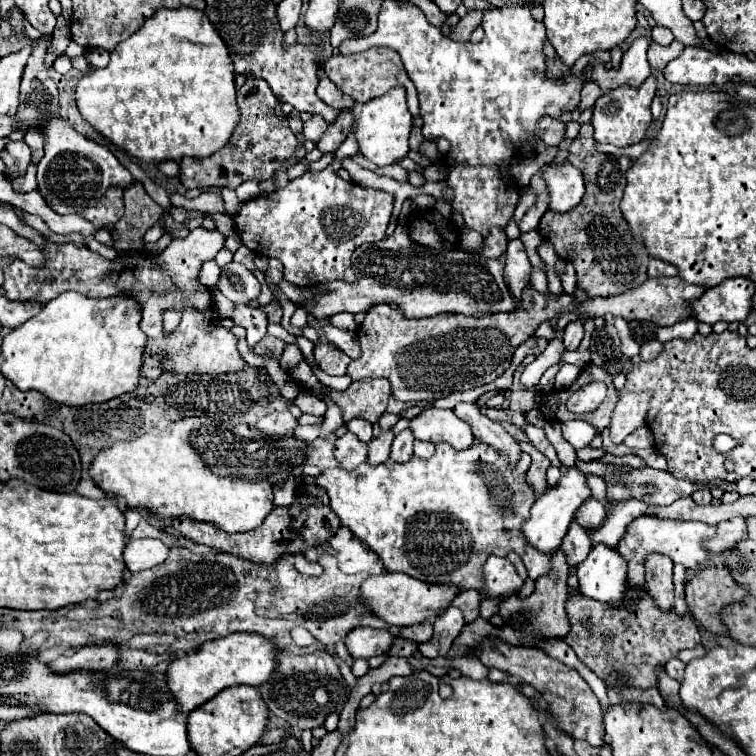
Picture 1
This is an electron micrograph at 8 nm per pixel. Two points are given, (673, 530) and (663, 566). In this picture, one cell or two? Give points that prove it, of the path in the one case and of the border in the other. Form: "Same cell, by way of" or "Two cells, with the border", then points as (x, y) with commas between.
Two cells, with the border (644, 588), (646, 575), (644, 568), (644, 560), (649, 553), (655, 552), (667, 555), (667, 557), (671, 558), (671, 561), (673, 561), (674, 564)

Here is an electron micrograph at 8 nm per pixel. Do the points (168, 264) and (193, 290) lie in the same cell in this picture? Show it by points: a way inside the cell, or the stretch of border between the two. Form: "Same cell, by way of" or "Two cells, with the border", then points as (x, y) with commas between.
Same cell, by way of (185, 273)

